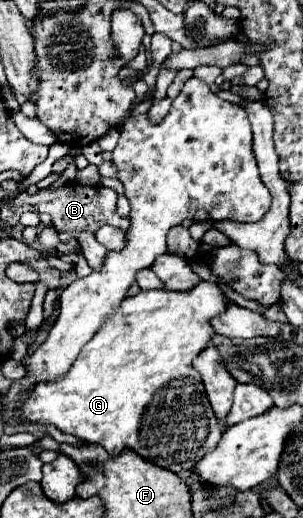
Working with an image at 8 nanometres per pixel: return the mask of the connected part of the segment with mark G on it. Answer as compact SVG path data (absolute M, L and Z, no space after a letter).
M206 281L196 285L192 293L160 289L140 291L136 297L124 299L116 313L100 325L94 341L82 349L66 377L42 381L28 393L20 409L20 419L38 425L54 425L62 433L70 433L84 443L102 445L110 455L134 449L142 459L172 473L190 471L222 437L222 425L210 407L200 373L192 367L192 359L216 335L208 319L222 313L224 307L226 297L220 287Z

